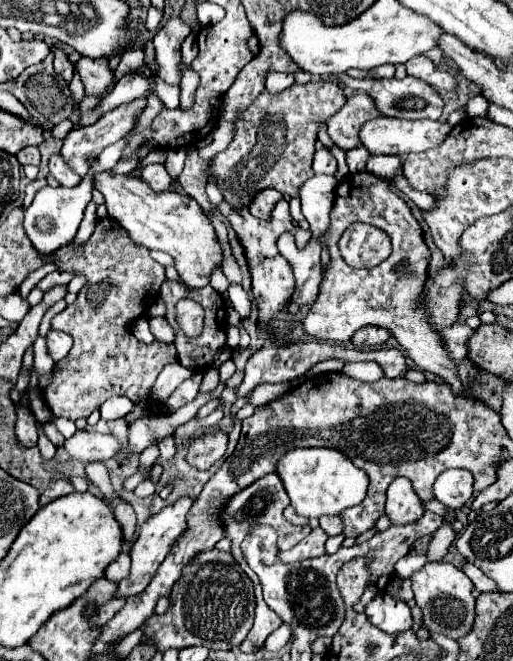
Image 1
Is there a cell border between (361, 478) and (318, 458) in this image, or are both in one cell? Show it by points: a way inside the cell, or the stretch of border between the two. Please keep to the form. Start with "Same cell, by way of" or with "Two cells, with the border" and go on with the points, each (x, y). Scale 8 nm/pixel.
Same cell, by way of (340, 469)

